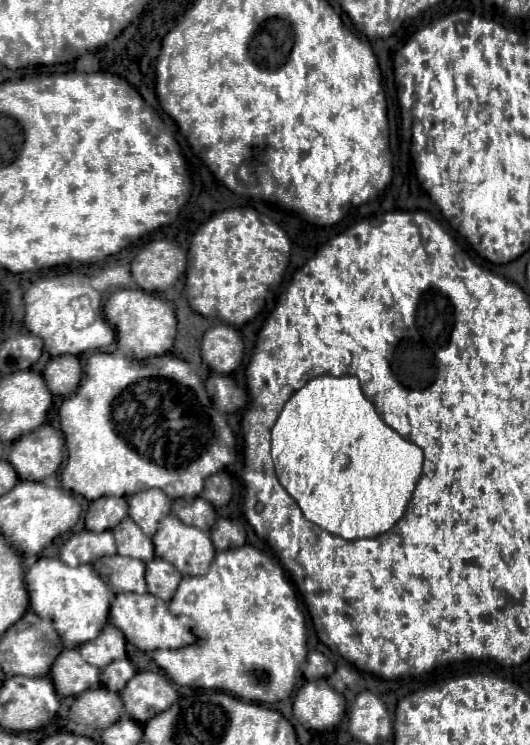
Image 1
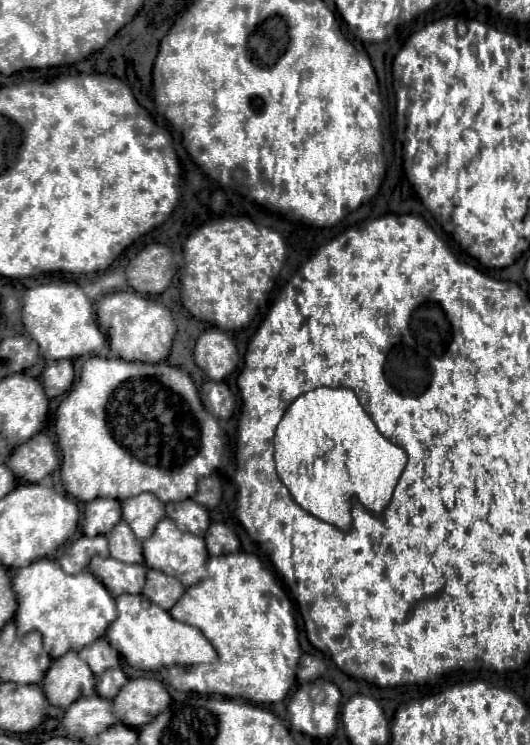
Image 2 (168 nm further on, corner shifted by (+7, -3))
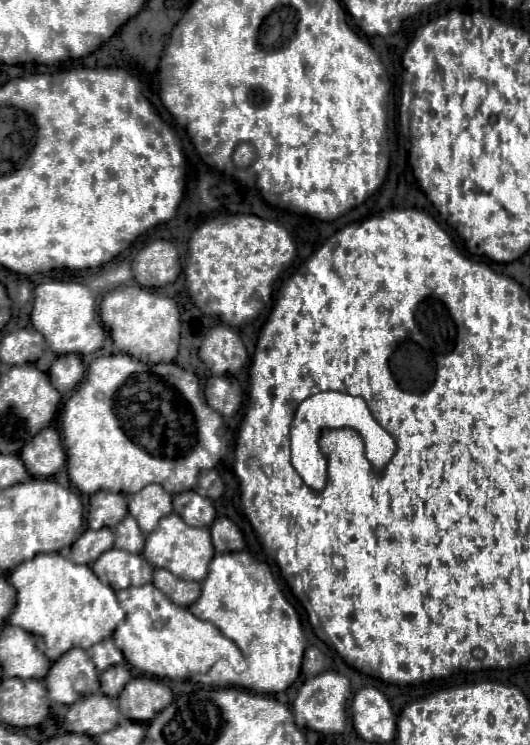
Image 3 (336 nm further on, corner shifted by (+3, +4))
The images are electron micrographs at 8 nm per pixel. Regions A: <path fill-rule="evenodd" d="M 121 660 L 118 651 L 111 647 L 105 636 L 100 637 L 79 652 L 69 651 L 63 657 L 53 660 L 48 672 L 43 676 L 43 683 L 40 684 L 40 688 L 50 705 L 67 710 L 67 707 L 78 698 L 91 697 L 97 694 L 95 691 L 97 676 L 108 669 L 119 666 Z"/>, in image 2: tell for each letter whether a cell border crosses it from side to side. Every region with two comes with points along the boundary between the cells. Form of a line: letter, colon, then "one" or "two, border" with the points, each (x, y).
A: two, border (78, 652), (77, 654), (96, 676)

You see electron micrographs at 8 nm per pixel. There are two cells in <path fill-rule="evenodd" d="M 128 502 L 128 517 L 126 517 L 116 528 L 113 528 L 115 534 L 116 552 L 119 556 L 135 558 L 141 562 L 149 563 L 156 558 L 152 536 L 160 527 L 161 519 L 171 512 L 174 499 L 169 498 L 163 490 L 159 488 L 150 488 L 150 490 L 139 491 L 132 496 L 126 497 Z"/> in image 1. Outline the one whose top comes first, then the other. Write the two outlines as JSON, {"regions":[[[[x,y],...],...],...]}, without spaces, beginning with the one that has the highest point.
{"regions":[[[[150,488],[126,497],[128,517],[137,523],[141,531],[149,537],[154,536],[160,527],[161,519],[171,512],[174,499],[163,490]]],[[[126,517],[116,528],[113,528],[113,534],[115,534],[116,552],[119,556],[135,558],[147,563],[156,558],[152,537],[144,534],[130,517]]]]}

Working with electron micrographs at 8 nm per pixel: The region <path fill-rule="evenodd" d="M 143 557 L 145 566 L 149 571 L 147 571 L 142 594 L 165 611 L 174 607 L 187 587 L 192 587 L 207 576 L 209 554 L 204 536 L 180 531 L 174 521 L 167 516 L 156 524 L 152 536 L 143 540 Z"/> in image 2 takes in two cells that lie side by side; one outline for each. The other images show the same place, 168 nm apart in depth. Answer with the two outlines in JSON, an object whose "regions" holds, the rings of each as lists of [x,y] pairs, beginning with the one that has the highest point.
{"regions":[[[[167,516],[156,524],[152,536],[143,540],[143,557],[147,569],[158,570],[166,575],[171,575],[186,587],[192,587],[207,576],[209,554],[204,536],[180,531],[174,521]]],[[[154,569],[147,571],[145,582],[142,594],[165,611],[169,611],[170,608],[174,607],[187,589],[175,577]]]]}

